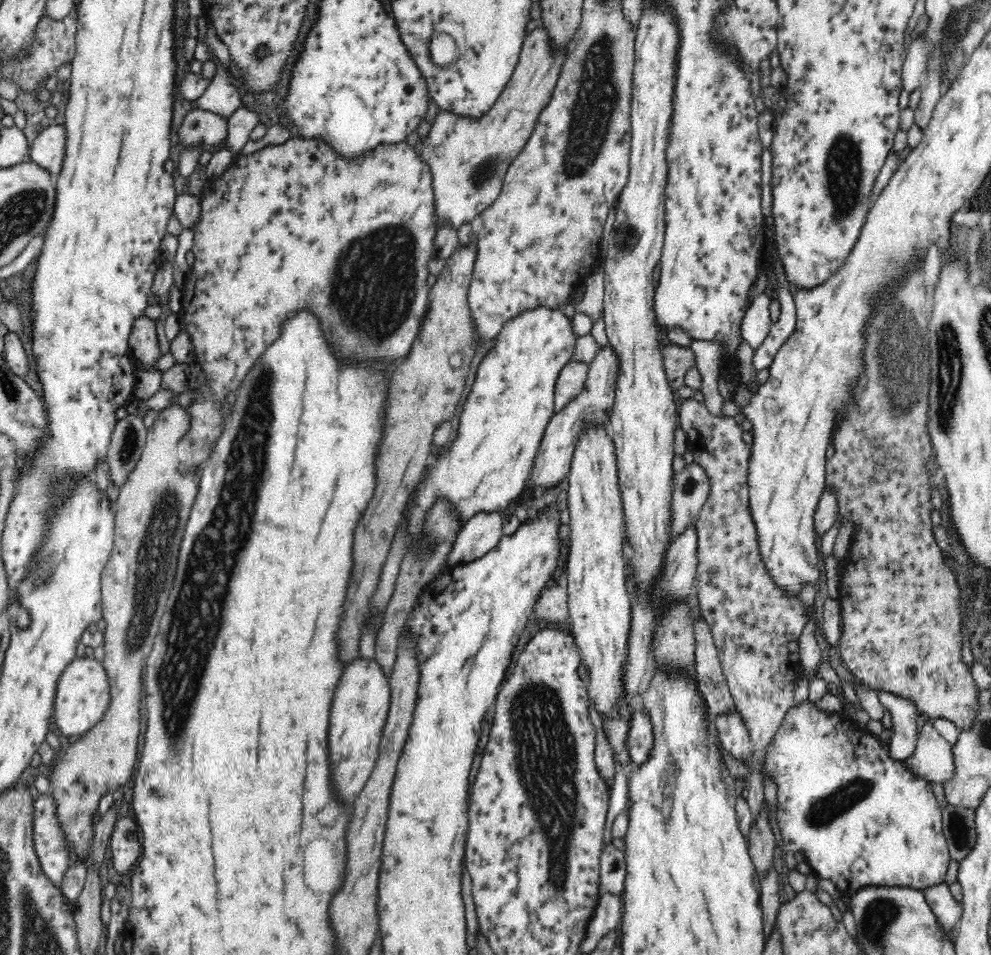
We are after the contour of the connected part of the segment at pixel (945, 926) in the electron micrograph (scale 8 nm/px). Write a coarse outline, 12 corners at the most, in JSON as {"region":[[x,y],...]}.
{"region":[[946,882],[922,893],[947,934],[961,920],[963,905]]}

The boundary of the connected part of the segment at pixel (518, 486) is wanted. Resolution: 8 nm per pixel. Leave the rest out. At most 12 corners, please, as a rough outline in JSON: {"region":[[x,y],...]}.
{"region":[[571,320],[503,325],[476,370],[456,438],[435,449],[398,529],[416,561],[436,503],[463,524],[530,479]]}

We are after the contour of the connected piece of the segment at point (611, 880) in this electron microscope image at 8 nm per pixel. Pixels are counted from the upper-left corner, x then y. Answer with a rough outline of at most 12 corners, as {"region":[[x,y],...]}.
{"region":[[604,846],[600,858],[602,891],[620,895],[626,863],[620,849]]}

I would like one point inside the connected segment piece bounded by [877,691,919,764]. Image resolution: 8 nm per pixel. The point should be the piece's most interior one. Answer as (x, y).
(903, 744)

